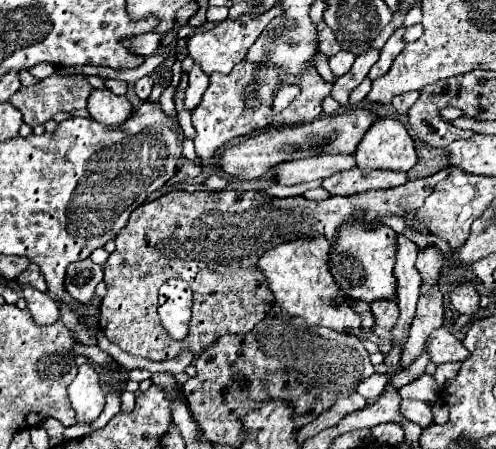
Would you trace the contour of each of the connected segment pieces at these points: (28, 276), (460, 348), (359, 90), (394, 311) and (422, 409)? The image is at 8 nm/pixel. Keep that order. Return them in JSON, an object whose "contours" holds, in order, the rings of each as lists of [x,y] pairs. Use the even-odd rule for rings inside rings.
{"contours":[[[[34,263],[28,267],[28,271],[24,271],[24,273],[18,277],[18,281],[20,281],[20,285],[32,285],[34,289],[38,289],[38,291],[42,291],[42,293],[48,291],[44,277],[42,277],[40,269],[38,269]]],[[[446,327],[436,331],[436,335],[432,335],[432,343],[428,345],[428,353],[432,355],[432,361],[436,365],[462,363],[470,355],[468,349],[464,347],[464,343],[458,337],[454,337]]],[[[364,79],[364,81],[350,93],[350,99],[348,99],[348,105],[346,105],[346,107],[356,107],[356,105],[368,95],[370,85],[372,85],[372,81],[370,81],[370,79]]],[[[372,303],[372,315],[374,315],[374,329],[372,333],[380,339],[380,341],[390,341],[392,339],[392,327],[396,325],[398,315],[398,307],[396,303]]],[[[404,399],[404,401],[400,403],[400,413],[402,413],[406,419],[418,423],[420,427],[430,427],[430,425],[434,425],[434,415],[432,415],[432,411],[430,411],[430,405],[424,403],[424,401]]]]}

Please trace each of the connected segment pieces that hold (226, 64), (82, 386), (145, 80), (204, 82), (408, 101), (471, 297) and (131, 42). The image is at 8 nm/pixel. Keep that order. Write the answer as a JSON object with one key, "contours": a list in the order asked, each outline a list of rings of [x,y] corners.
{"contours":[[[[272,7],[264,15],[244,15],[244,19],[236,19],[236,21],[226,19],[220,25],[216,25],[212,31],[194,35],[188,41],[188,55],[194,59],[196,65],[202,67],[202,71],[206,75],[212,75],[212,73],[230,73],[232,67],[244,59],[250,43],[254,43],[256,37],[260,35],[260,31],[266,29],[270,19],[280,15],[280,13],[282,11],[278,7]]],[[[90,363],[78,367],[78,375],[68,385],[68,395],[78,421],[92,423],[98,419],[104,409],[104,389],[100,375],[94,367],[90,367]]],[[[142,77],[142,79],[138,79],[138,81],[134,83],[136,95],[138,95],[142,101],[146,101],[146,99],[148,99],[148,95],[150,95],[152,87],[154,87],[154,77]]],[[[192,67],[192,71],[188,73],[188,87],[186,87],[186,97],[184,97],[184,107],[188,111],[194,111],[196,105],[200,103],[206,87],[208,87],[208,77],[200,71],[200,67]]],[[[416,91],[414,93],[404,93],[404,95],[400,95],[400,97],[396,97],[392,101],[392,107],[394,107],[396,113],[406,115],[410,111],[410,107],[416,103],[416,99],[418,99],[418,93]]],[[[462,283],[450,293],[452,307],[462,315],[476,315],[480,311],[478,299],[480,299],[480,295],[470,283]]],[[[144,33],[144,35],[134,35],[134,37],[126,37],[122,41],[122,45],[128,49],[128,51],[134,51],[136,55],[144,55],[144,57],[150,57],[156,53],[158,49],[158,41],[160,37],[156,33]]]]}

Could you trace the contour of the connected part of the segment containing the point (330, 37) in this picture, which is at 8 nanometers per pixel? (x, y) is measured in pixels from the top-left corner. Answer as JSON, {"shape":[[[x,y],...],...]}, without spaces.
{"shape":[[[324,23],[318,24],[318,51],[330,57],[338,53],[342,47],[336,41],[334,32]]]}

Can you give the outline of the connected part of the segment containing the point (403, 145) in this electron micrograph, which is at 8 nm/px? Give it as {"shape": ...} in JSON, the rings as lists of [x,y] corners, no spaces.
{"shape":[[[380,119],[366,131],[354,153],[360,171],[410,171],[418,163],[414,141],[396,119]]]}

